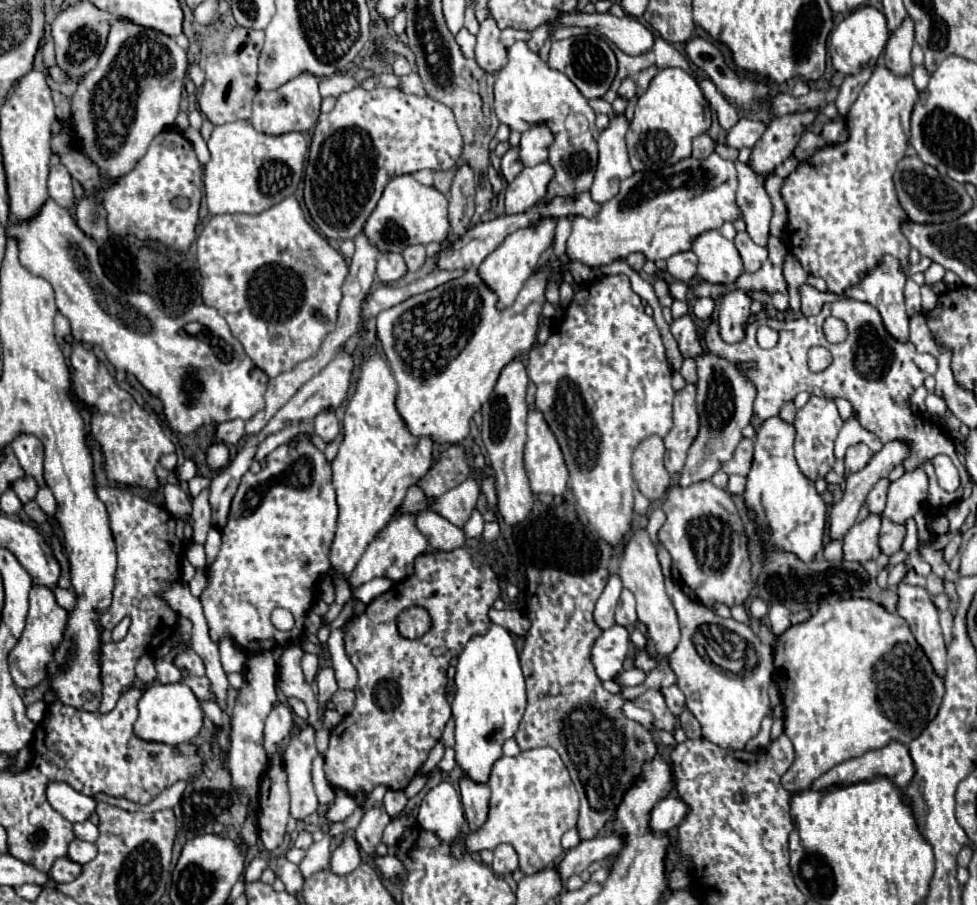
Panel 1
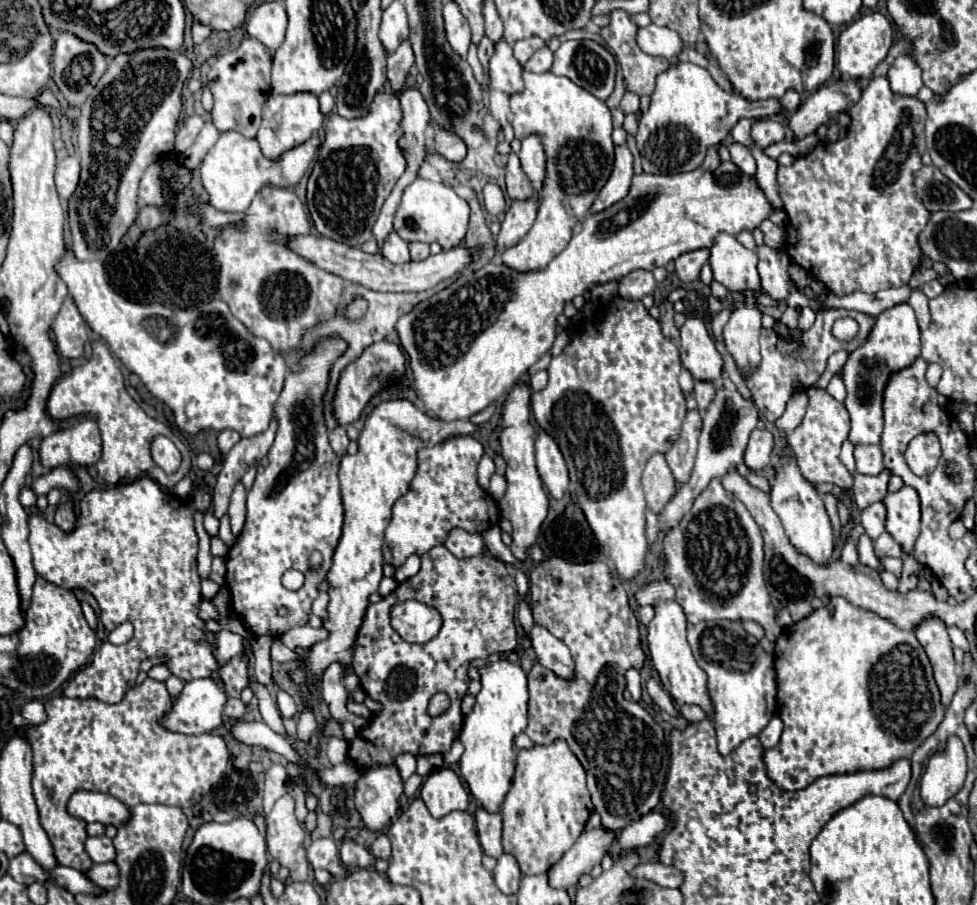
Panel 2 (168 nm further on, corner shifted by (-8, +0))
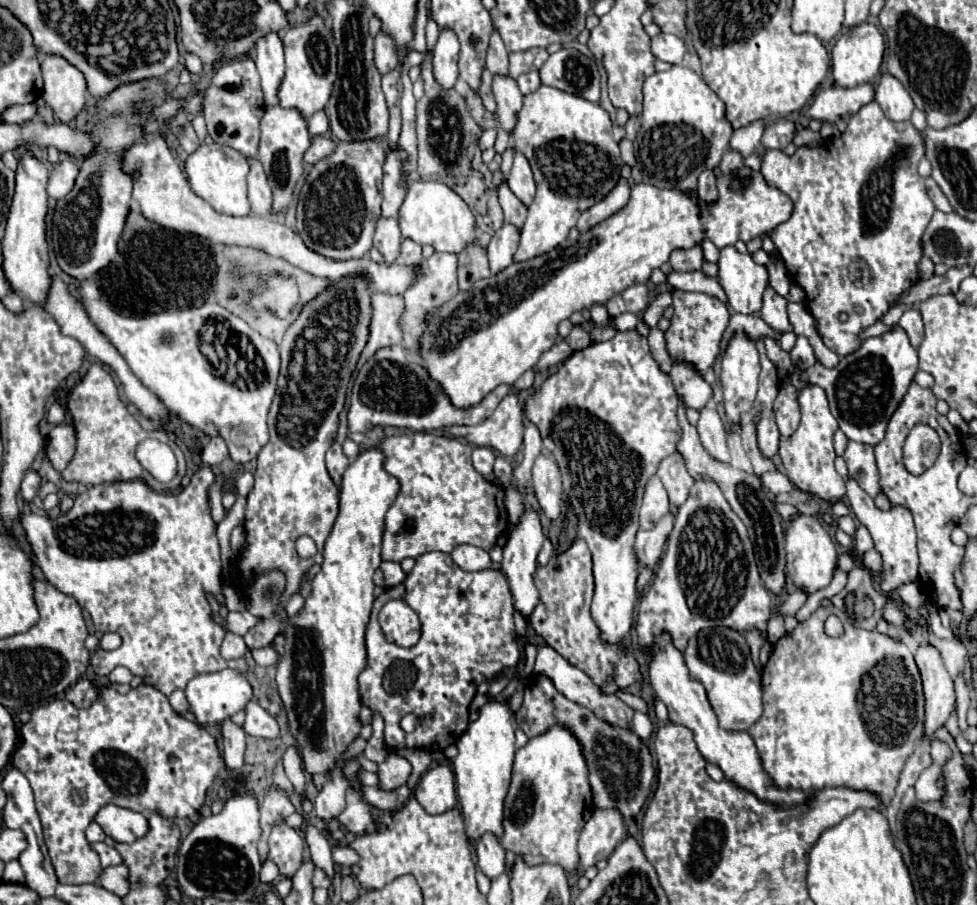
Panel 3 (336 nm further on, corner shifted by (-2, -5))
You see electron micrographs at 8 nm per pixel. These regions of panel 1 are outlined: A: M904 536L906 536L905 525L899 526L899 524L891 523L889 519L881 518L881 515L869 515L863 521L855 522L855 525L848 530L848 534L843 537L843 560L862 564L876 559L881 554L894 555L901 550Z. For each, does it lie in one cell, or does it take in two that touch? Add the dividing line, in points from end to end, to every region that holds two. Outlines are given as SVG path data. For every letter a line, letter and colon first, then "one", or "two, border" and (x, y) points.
A: two, border (881, 518), (876, 536), (876, 544), (881, 553)

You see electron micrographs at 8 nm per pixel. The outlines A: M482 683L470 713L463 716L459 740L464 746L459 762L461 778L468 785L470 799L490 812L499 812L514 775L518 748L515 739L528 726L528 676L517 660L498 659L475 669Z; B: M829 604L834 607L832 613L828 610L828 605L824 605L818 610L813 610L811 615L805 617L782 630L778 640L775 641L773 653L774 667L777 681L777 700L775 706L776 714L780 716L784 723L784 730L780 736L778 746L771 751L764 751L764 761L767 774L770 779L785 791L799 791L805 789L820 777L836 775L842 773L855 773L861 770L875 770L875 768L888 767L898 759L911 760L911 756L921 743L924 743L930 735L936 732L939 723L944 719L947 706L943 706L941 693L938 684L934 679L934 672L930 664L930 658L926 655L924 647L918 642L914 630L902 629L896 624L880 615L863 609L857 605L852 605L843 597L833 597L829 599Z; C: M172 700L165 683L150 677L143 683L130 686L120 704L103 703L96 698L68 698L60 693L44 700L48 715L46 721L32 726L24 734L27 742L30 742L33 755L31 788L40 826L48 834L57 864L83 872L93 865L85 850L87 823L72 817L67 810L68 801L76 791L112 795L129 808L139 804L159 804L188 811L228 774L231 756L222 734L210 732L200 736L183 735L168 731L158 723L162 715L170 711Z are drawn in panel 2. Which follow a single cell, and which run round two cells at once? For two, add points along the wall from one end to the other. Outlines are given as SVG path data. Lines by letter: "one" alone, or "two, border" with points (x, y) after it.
A: one
B: one
C: one

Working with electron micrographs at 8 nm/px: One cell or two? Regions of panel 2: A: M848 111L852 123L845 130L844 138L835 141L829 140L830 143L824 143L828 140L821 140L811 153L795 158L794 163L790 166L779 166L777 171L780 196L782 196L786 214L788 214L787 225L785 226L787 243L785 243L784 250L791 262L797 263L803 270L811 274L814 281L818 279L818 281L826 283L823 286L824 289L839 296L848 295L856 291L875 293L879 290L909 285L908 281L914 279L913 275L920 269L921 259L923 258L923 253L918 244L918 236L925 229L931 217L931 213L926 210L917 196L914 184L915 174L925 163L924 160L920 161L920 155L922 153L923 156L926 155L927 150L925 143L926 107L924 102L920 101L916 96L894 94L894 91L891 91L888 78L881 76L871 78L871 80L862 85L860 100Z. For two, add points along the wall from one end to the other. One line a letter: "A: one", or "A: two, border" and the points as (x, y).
A: one

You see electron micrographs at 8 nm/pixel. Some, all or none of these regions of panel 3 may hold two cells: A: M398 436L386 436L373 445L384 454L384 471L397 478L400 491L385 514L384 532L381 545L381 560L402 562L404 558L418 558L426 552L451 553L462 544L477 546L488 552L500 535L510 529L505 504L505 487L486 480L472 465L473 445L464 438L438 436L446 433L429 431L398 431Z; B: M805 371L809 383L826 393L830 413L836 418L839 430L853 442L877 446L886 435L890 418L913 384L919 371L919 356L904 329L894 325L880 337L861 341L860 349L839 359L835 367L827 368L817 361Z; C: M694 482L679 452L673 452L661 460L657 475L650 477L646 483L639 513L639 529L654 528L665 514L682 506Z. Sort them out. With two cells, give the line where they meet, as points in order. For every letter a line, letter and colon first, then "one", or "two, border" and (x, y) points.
A: one
B: one
C: two, border (657, 474), (667, 493), (672, 509)

